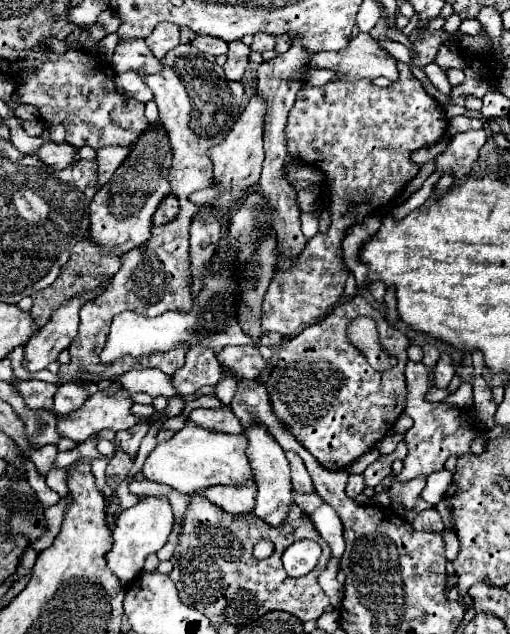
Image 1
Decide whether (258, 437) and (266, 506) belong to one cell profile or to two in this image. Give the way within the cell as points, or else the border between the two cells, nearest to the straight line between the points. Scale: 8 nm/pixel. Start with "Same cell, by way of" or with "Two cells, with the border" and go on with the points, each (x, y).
Same cell, by way of (264, 472)

